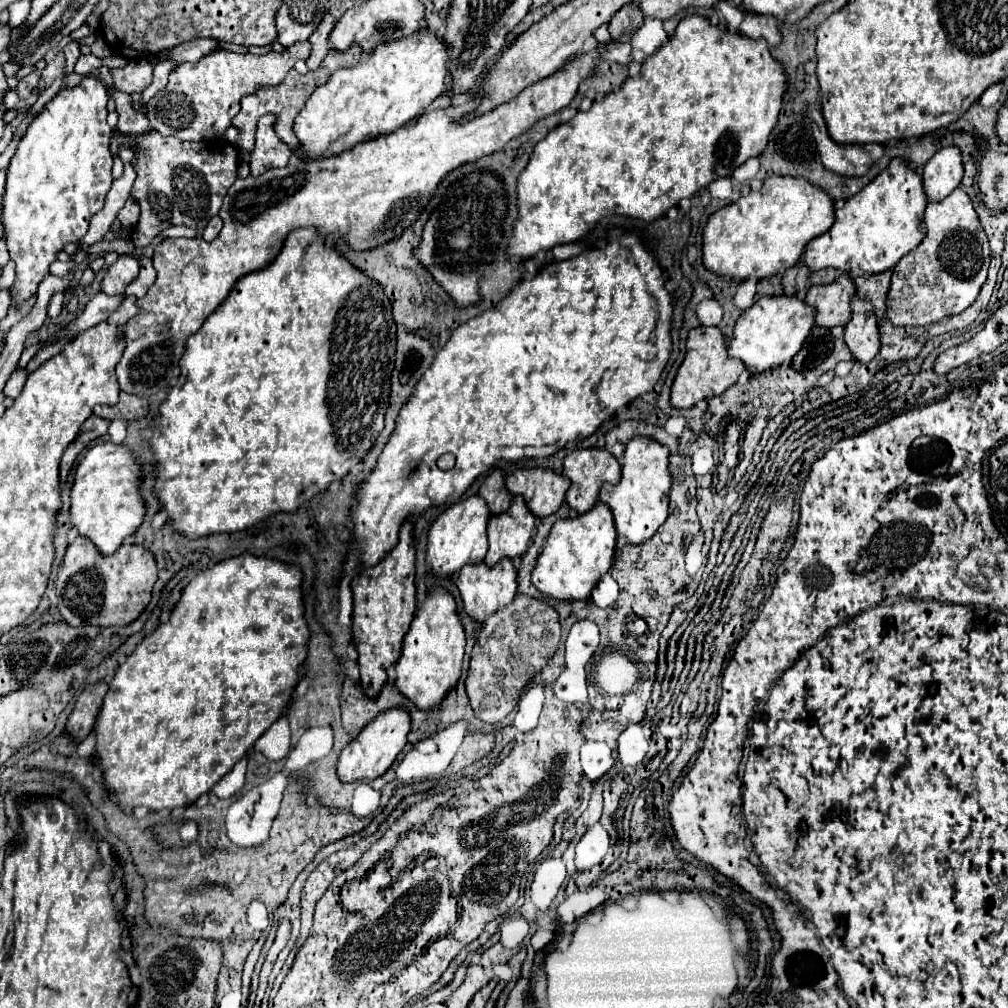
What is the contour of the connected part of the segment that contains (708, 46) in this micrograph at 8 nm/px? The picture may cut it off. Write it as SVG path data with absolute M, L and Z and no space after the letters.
M685 16L675 34L669 38L667 44L663 44L643 66L639 76L627 78L621 86L619 92L605 96L601 102L593 102L593 106L587 112L579 112L573 120L559 124L553 128L533 150L529 164L517 178L517 220L513 224L513 236L507 244L505 254L513 258L531 258L541 250L551 250L557 244L567 244L567 242L577 242L579 238L587 236L603 216L619 214L619 216L629 216L629 218L641 218L641 220L655 220L659 216L665 216L665 212L671 206L677 206L683 198L691 198L695 192L705 188L709 182L731 176L731 172L741 166L745 160L751 156L759 156L763 148L767 146L769 134L773 126L777 124L777 116L781 110L781 98L787 88L787 76L781 70L781 64L769 54L769 46L765 40L751 40L743 34L731 34L731 32L721 32L717 26L713 26L709 20L703 16Z

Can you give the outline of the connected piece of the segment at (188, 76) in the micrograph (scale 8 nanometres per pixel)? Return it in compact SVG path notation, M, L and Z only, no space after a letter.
M297 42L283 54L269 52L265 56L255 56L249 52L237 54L215 50L195 64L179 64L169 74L167 88L153 96L147 104L147 118L151 122L151 128L163 136L175 136L181 140L209 140L223 136L231 124L231 118L239 112L239 102L243 96L249 96L259 88L281 84L295 62L307 60L309 54L311 44Z

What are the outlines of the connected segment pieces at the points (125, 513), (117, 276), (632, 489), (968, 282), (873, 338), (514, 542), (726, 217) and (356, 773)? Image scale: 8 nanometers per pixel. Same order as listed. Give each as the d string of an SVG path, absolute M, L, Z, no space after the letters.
M113 442L93 446L75 470L69 524L79 536L89 538L103 556L113 554L127 536L133 536L145 518L145 506L137 488L139 482L139 464L133 454L129 448Z
M123 254L117 258L113 266L109 266L101 288L105 294L125 294L125 288L131 280L139 276L139 260L131 254Z
M635 436L625 450L621 482L617 486L605 484L599 494L599 502L605 502L613 514L617 536L623 536L629 544L641 544L649 540L659 526L667 520L669 514L669 488L671 472L669 468L669 450L659 442Z
M961 186L953 190L953 194L949 194L945 200L929 202L923 214L923 222L927 228L923 242L915 250L905 254L905 258L901 258L891 274L891 286L887 294L887 318L893 326L929 326L945 316L961 314L975 302L981 286L987 280L989 242L973 210L973 204Z
M857 296L851 298L851 320L845 326L845 344L857 362L873 360L881 348L873 306Z
M515 496L511 508L489 520L487 536L489 536L489 552L485 556L487 566L495 566L503 558L523 556L529 544L535 538L535 518L529 512L527 504L521 496Z
M771 176L761 190L749 192L709 216L703 230L703 266L735 280L771 278L781 270L793 268L807 242L825 234L833 220L833 200L823 190L803 182L803 178Z
M387 710L385 714L379 714L373 722L369 722L361 730L361 734L351 744L347 744L341 750L337 762L339 780L349 784L357 780L375 780L383 776L389 770L389 766L395 762L397 754L405 748L409 728L411 728L411 720L409 714L405 714L405 710Z

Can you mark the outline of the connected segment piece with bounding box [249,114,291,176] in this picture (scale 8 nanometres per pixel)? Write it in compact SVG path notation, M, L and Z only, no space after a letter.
M265 114L259 118L257 140L249 162L253 176L259 176L271 168L281 168L291 158L291 148L277 138L273 126L275 126L273 114Z

